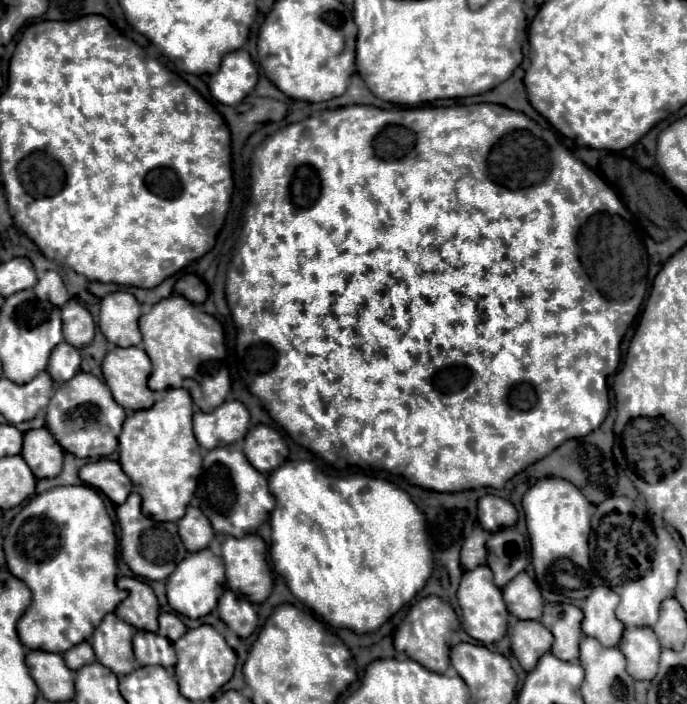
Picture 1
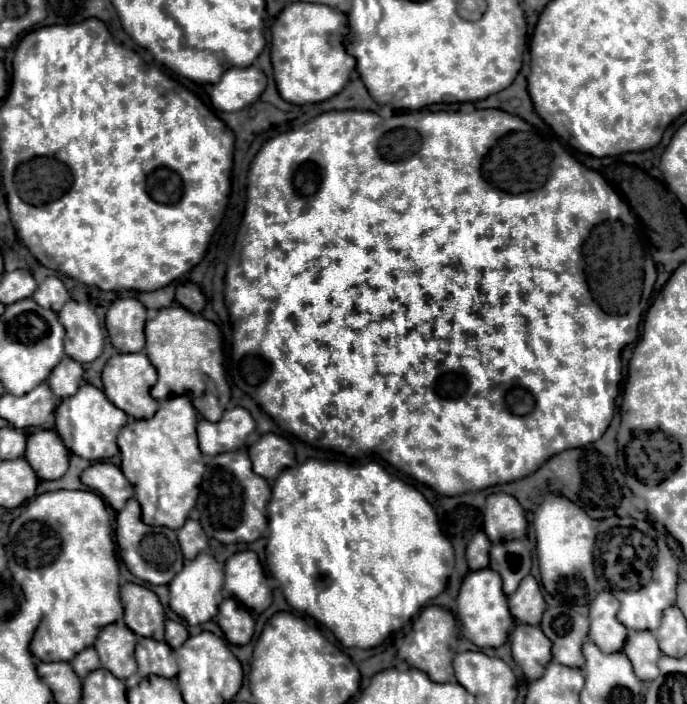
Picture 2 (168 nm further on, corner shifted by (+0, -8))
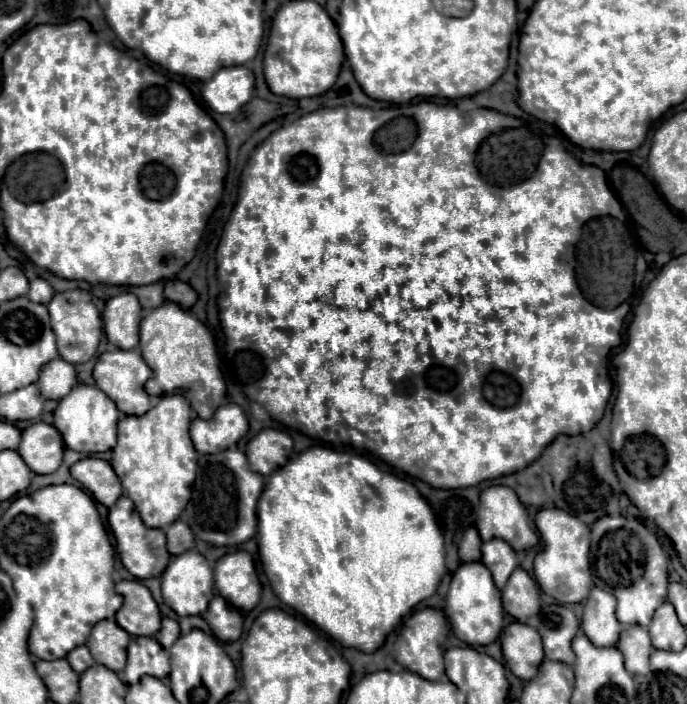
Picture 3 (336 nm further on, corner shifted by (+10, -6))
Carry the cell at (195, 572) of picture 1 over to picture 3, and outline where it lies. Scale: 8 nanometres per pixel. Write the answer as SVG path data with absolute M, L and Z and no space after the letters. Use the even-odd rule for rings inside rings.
M188 550L186 554L174 556L170 560L170 566L162 574L162 596L164 602L178 614L178 616L192 616L192 614L202 614L208 608L210 598L214 596L214 578L212 578L212 568L208 560L194 552Z

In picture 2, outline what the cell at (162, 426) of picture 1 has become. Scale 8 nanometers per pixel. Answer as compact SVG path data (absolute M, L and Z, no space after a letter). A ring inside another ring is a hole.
M168 398L152 418L126 424L118 434L118 448L122 456L120 468L136 490L144 524L182 528L196 504L204 472L204 458L196 440L196 410L190 398Z

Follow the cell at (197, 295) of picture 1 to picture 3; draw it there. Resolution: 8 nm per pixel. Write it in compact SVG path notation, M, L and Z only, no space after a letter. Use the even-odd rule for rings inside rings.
M178 278L166 282L164 294L166 294L166 300L176 302L176 304L182 306L184 310L192 308L192 306L196 304L196 298L198 298L196 292L194 292L194 288L192 288L188 282L182 282L182 280L178 280Z

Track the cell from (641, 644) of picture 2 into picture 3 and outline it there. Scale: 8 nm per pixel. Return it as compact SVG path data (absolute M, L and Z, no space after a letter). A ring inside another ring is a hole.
M628 626L626 630L622 630L622 638L618 640L618 650L622 650L626 670L630 670L630 674L648 674L650 672L648 658L654 646L644 626Z

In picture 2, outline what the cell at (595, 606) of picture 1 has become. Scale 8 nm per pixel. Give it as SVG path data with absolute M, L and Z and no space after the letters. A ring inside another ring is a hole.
M600 592L590 602L590 634L588 638L606 654L618 652L626 640L626 628L616 620L620 602L610 592Z

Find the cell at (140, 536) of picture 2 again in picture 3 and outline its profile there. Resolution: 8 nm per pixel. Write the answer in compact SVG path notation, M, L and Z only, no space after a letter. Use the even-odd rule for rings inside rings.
M122 496L118 498L118 502L110 508L110 514L108 514L108 524L112 528L112 534L116 538L116 550L120 554L120 560L122 564L126 566L126 570L144 580L144 578L154 578L154 576L160 576L162 570L168 566L170 562L170 554L166 550L166 536L164 536L164 530L158 530L158 528L146 528L144 522L140 520L134 504L130 498Z

